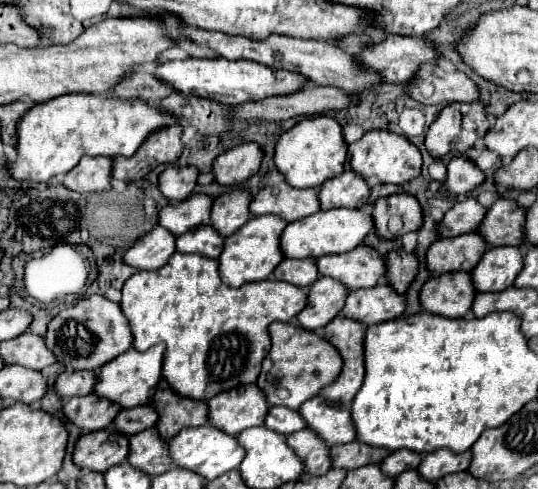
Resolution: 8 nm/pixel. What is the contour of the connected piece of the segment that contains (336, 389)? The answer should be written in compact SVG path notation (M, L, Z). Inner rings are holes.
M334 317L324 327L324 339L336 347L344 365L334 383L322 387L318 397L338 405L350 405L364 381L364 325L346 317Z

